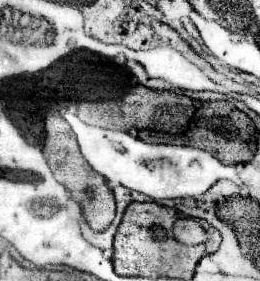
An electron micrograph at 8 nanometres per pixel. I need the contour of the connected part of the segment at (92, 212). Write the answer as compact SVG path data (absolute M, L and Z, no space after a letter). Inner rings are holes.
M48 116L44 122L46 128L46 138L44 138L44 156L54 172L54 178L64 184L72 198L82 206L84 218L90 224L92 230L102 232L106 230L116 214L116 206L114 206L114 194L112 190L106 186L106 180L100 178L100 174L96 174L88 162L84 162L84 156L80 154L80 148L76 144L76 136L72 134L72 128L68 126L68 122L60 116Z

